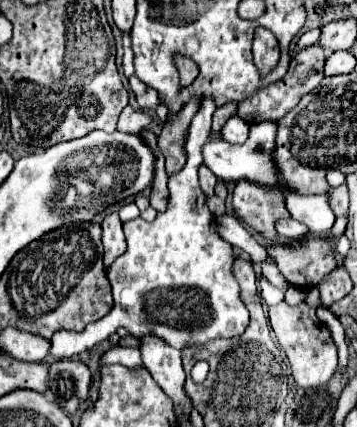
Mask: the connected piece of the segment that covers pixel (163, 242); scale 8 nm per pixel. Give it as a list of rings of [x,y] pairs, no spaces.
[[[204,97],[200,103],[200,109],[192,117],[190,123],[190,133],[186,141],[186,153],[188,161],[182,167],[182,171],[170,175],[168,179],[168,209],[166,213],[158,213],[158,217],[148,223],[144,219],[132,219],[124,223],[124,235],[128,249],[124,255],[112,261],[108,267],[108,279],[112,285],[112,295],[114,295],[114,307],[112,311],[102,317],[96,323],[90,323],[84,331],[66,331],[60,329],[52,335],[52,349],[50,355],[56,359],[68,359],[72,355],[80,355],[82,351],[92,349],[96,343],[108,339],[112,333],[116,333],[118,327],[126,327],[126,331],[134,337],[140,335],[160,335],[166,343],[170,343],[176,349],[182,349],[184,345],[204,345],[210,339],[216,337],[236,337],[242,335],[244,329],[248,327],[250,313],[246,305],[240,301],[240,291],[238,283],[230,271],[234,253],[230,243],[226,243],[218,231],[216,231],[216,219],[206,207],[206,195],[202,193],[198,185],[198,167],[202,165],[202,143],[208,141],[210,135],[210,123],[212,123],[212,113],[216,111],[216,101],[212,97]]]

